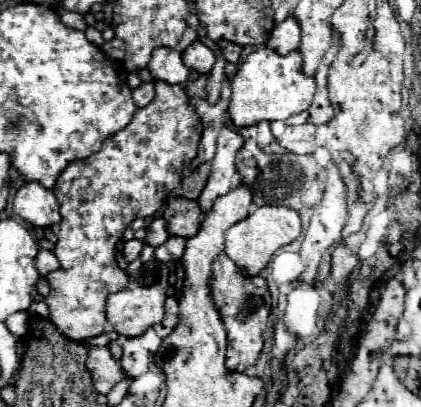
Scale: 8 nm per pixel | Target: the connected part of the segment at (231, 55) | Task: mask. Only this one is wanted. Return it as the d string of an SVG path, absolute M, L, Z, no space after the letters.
M220 39L220 41L218 41L218 47L220 47L220 51L222 51L222 55L224 55L226 61L230 61L230 63L238 63L238 59L240 59L240 51L242 51L240 45L230 43L230 41L226 41L226 39Z

